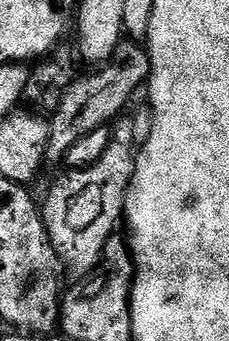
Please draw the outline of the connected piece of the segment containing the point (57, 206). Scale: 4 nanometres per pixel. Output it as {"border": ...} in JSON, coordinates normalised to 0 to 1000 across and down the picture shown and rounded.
{"border":[[[511,352],[485,370],[480,431],[463,431],[463,455],[445,455],[445,466],[428,466],[428,478],[410,478],[410,490],[284,504],[284,519],[214,560],[210,581],[183,589],[192,663],[210,669],[210,710],[223,713],[227,733],[245,739],[245,765],[266,780],[279,774],[332,818],[371,812],[437,768],[445,724],[463,724],[463,713],[511,680],[507,657],[528,657],[541,630],[541,587],[576,534],[603,446],[594,378],[568,358],[541,352]]]}

